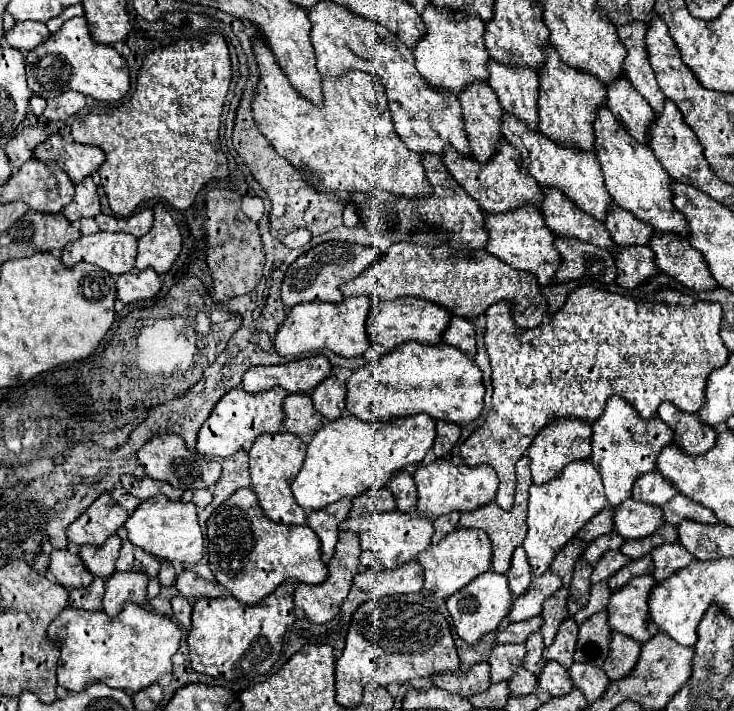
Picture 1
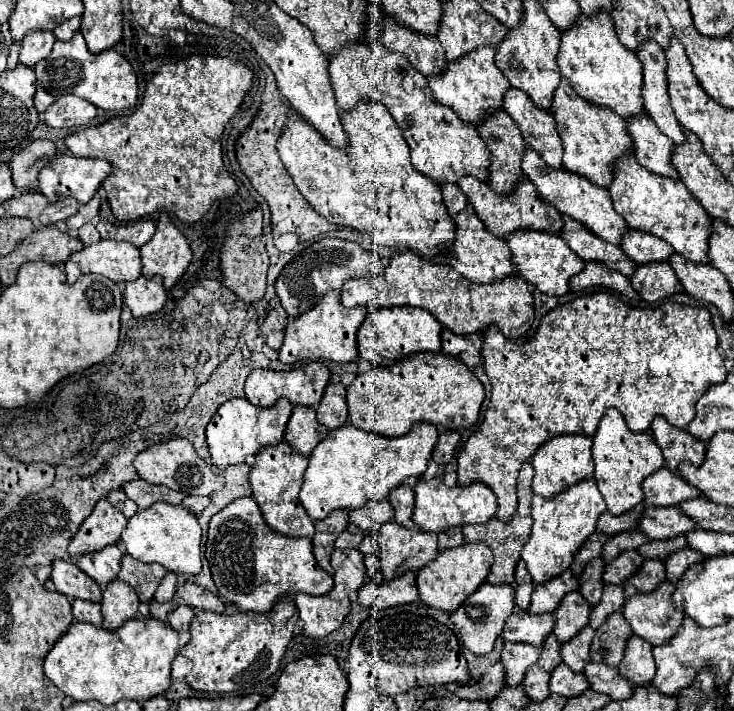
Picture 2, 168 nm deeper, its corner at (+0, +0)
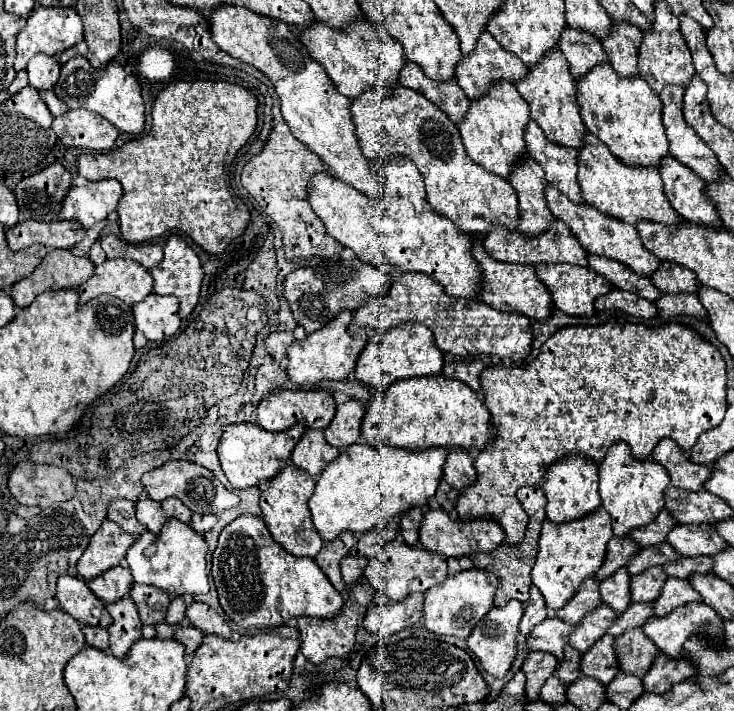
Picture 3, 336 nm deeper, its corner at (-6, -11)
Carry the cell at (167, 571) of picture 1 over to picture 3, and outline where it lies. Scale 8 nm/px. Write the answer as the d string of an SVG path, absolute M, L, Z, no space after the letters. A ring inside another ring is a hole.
M174 596L174 600L168 606L168 614L166 614L166 622L168 624L176 624L182 622L186 618L186 604L184 604L184 596Z

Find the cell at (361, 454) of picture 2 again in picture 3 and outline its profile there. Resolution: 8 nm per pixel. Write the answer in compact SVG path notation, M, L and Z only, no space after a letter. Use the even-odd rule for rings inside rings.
M364 442L344 448L340 456L324 468L308 502L312 522L322 540L334 540L344 530L366 532L378 524L388 524L412 506L424 506L438 488L446 452L448 450L438 446L412 452Z

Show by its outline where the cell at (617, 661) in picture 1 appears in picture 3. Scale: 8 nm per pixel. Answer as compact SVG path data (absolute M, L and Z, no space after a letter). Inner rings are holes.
M658 654L650 666L650 670L642 676L642 684L646 692L662 694L674 684L688 680L694 676L694 666L686 660L670 660L670 656Z

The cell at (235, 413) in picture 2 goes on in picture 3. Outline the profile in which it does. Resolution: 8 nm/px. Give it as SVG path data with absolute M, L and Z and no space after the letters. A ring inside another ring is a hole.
M242 422L242 424L230 424L226 426L220 442L218 442L218 458L222 464L222 470L228 478L228 482L234 488L250 488L256 486L260 480L270 480L276 476L290 458L296 442L304 434L306 424L298 422L282 432L266 432L258 424Z

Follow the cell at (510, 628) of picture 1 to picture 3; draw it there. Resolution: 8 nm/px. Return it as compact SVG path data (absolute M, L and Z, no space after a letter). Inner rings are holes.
M546 618L526 636L526 646L528 650L550 652L558 660L562 660L564 646L568 644L568 636L572 630L574 626L562 622L560 618Z

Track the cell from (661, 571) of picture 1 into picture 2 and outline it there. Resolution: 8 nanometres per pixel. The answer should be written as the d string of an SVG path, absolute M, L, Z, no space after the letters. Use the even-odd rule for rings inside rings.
M680 549L680 551L676 551L676 553L672 553L666 561L664 561L664 565L666 565L666 579L670 581L670 583L678 583L678 579L692 567L692 565L696 565L696 563L702 563L702 561L706 561L706 557L700 553L700 551L696 551L696 549Z

